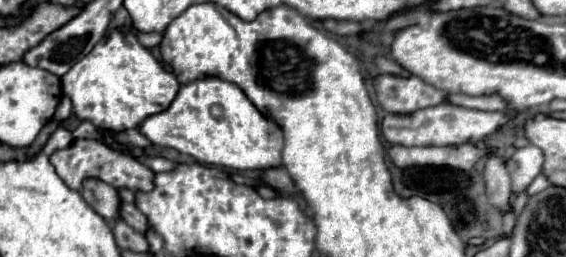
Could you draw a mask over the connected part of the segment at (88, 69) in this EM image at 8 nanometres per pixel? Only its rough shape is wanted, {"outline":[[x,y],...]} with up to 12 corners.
{"outline":[[126,29],[62,77],[74,113],[138,129],[180,83]]}

